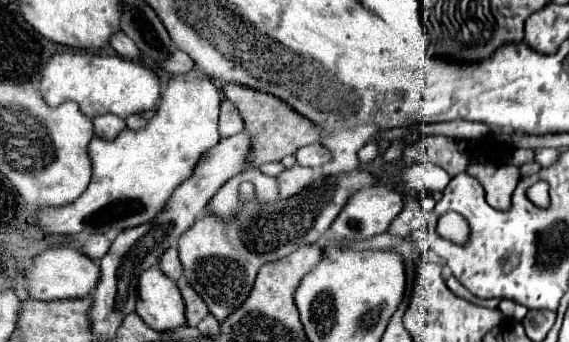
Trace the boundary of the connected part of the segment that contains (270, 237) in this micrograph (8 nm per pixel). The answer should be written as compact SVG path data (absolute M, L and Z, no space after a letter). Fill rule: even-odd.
M364 169L342 175L318 175L314 183L304 187L294 197L278 199L274 203L258 201L252 185L242 183L242 209L232 219L224 221L208 213L180 237L178 255L184 267L184 277L208 305L210 313L218 321L224 319L224 315L230 315L230 311L244 303L254 285L256 273L264 263L284 259L296 249L316 243L332 225L346 199L374 181L376 179Z

